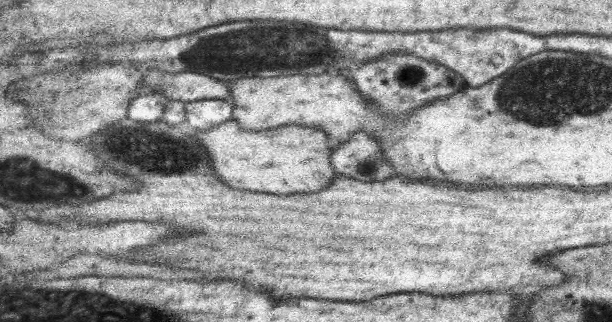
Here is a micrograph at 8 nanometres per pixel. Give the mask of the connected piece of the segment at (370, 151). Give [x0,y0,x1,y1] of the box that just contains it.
[332,132,395,182]

